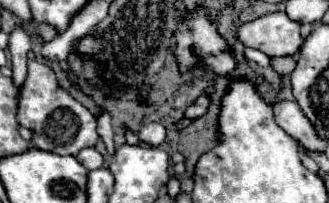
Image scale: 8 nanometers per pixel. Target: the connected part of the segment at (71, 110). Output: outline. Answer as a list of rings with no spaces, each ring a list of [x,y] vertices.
[[[37,60],[29,62],[27,78],[19,88],[17,122],[35,134],[33,136],[35,148],[49,150],[63,156],[65,154],[77,156],[83,148],[91,148],[99,140],[97,122],[93,114],[79,100],[75,100],[65,88],[59,86],[55,72],[47,64]]]

